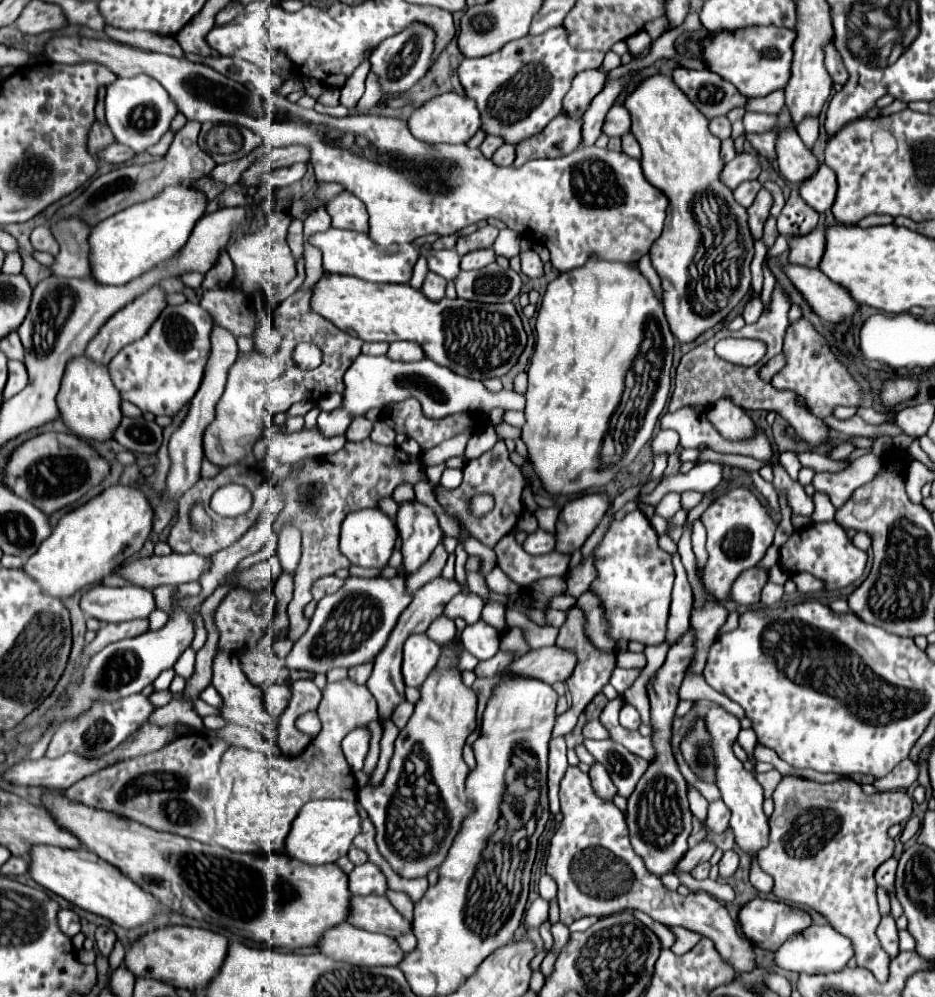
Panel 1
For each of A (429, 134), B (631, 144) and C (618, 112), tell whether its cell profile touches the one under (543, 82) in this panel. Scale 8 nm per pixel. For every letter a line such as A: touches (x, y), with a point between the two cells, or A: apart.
A: touches (477, 109)
B: apart
C: apart

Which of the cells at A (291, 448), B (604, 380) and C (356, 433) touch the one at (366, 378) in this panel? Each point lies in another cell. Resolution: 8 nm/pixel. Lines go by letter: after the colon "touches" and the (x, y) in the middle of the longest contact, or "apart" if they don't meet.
A: touches (326, 435)
B: touches (525, 402)
C: touches (352, 420)

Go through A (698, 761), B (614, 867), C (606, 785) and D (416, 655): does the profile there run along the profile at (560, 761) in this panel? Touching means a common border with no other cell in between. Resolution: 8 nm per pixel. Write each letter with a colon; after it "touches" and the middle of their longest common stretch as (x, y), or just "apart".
A: apart
B: touches (558, 789)
C: apart
D: apart

